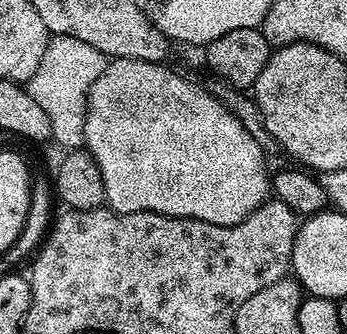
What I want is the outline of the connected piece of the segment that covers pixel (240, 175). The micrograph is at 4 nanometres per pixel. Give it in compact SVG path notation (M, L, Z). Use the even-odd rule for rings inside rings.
M111 59L106 69L93 81L93 89L89 93L87 102L87 116L85 117L85 150L87 154L97 161L97 169L101 169L101 181L105 181L106 206L117 213L161 213L178 219L196 219L205 221L209 225L237 225L245 217L249 217L262 203L267 202L273 191L273 179L267 175L267 159L265 148L233 117L230 109L212 95L206 86L194 83L175 71L170 71L163 63L150 63L149 61L137 61L136 59Z

